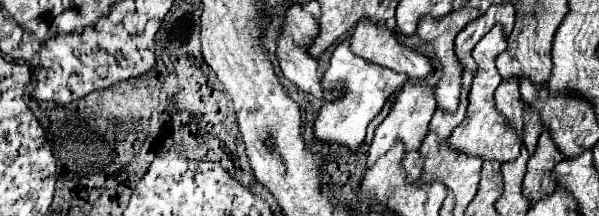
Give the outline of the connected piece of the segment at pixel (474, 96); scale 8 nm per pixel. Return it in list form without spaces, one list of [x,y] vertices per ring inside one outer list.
[[[496,24],[474,48],[472,56],[476,58],[478,64],[478,74],[472,82],[472,90],[470,90],[470,104],[468,104],[468,112],[466,118],[462,120],[460,126],[454,128],[452,136],[450,136],[450,146],[466,152],[466,154],[474,154],[480,156],[484,160],[498,160],[498,162],[508,162],[512,158],[516,158],[516,154],[520,154],[520,146],[522,146],[522,138],[512,130],[512,126],[508,126],[506,118],[496,110],[496,102],[494,102],[494,92],[498,88],[498,84],[502,82],[502,76],[498,74],[498,68],[494,64],[496,56],[500,52],[506,50],[506,38],[504,38],[504,28],[500,24]]]

